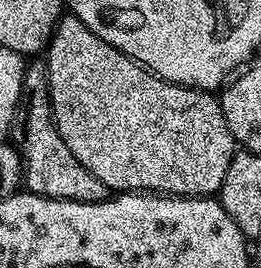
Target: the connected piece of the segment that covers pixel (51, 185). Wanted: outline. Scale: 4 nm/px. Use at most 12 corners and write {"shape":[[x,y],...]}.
{"shape":[[44,60],[21,84],[24,188],[95,203],[110,196],[67,151],[49,106]]}

